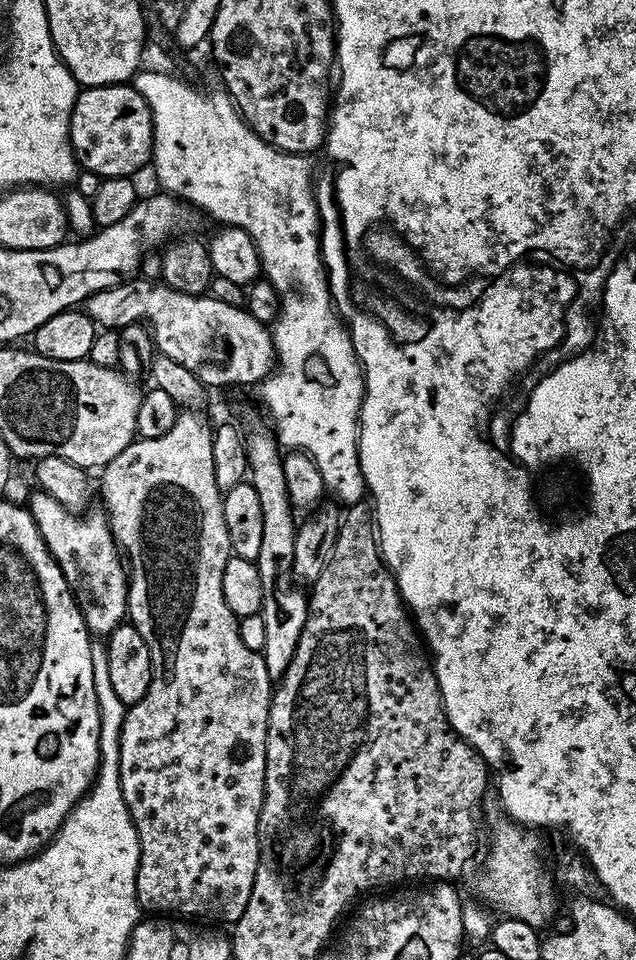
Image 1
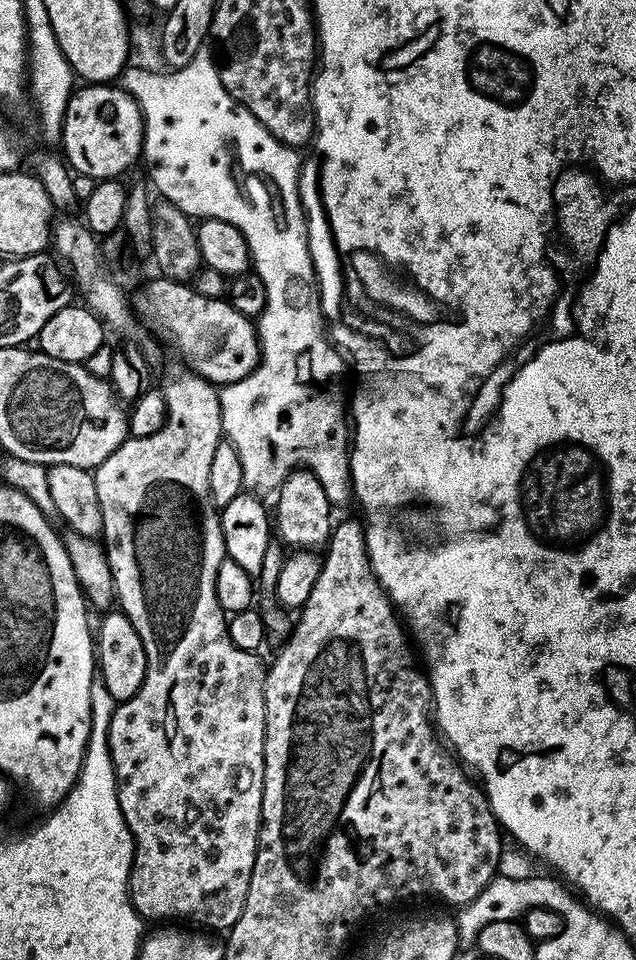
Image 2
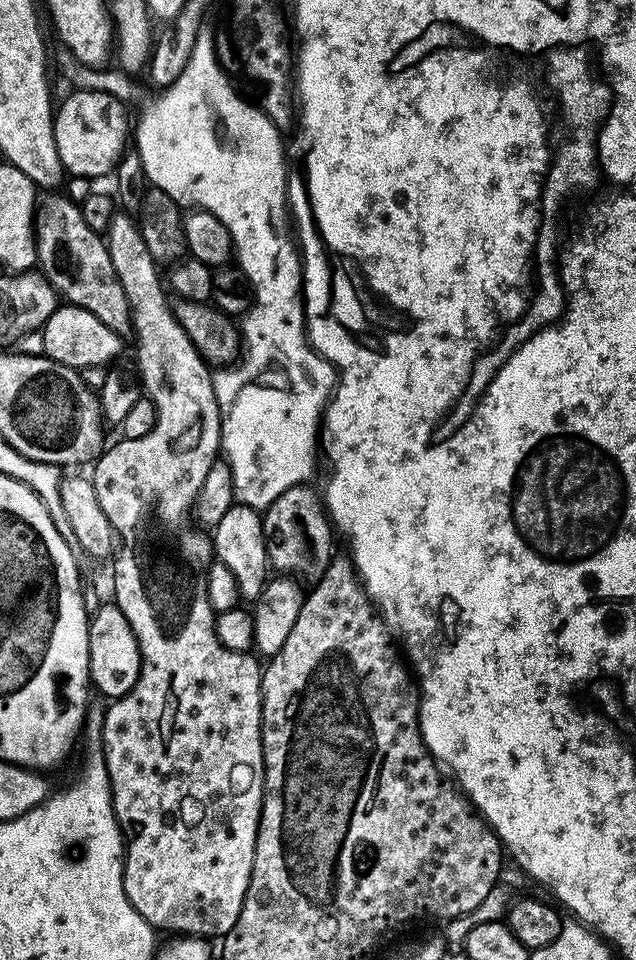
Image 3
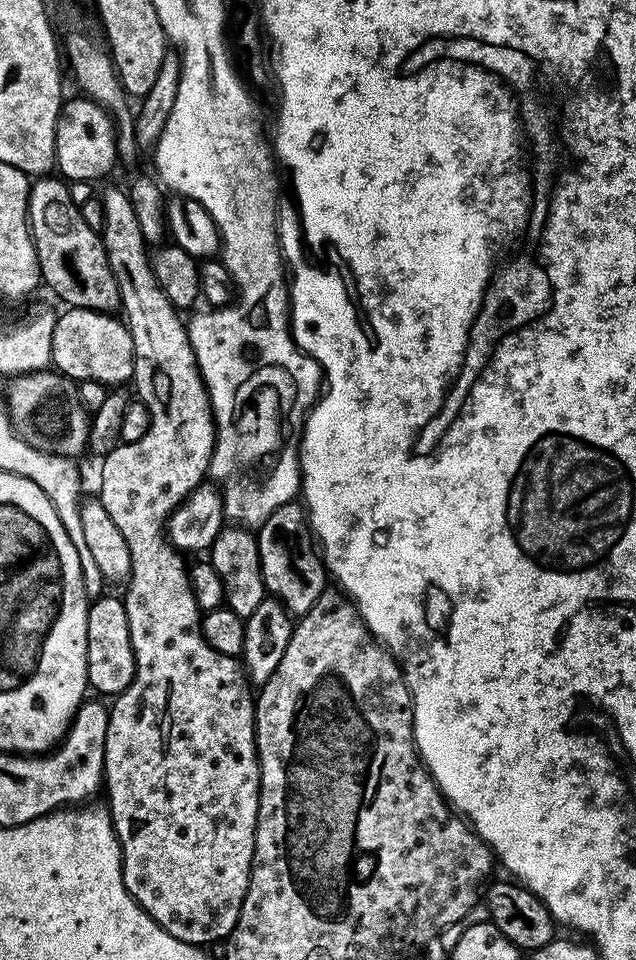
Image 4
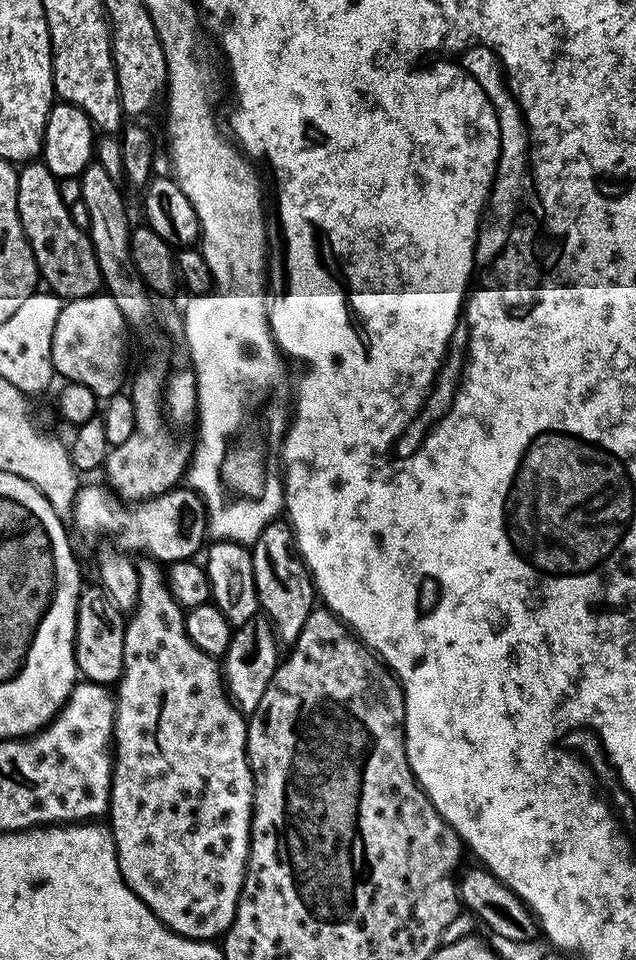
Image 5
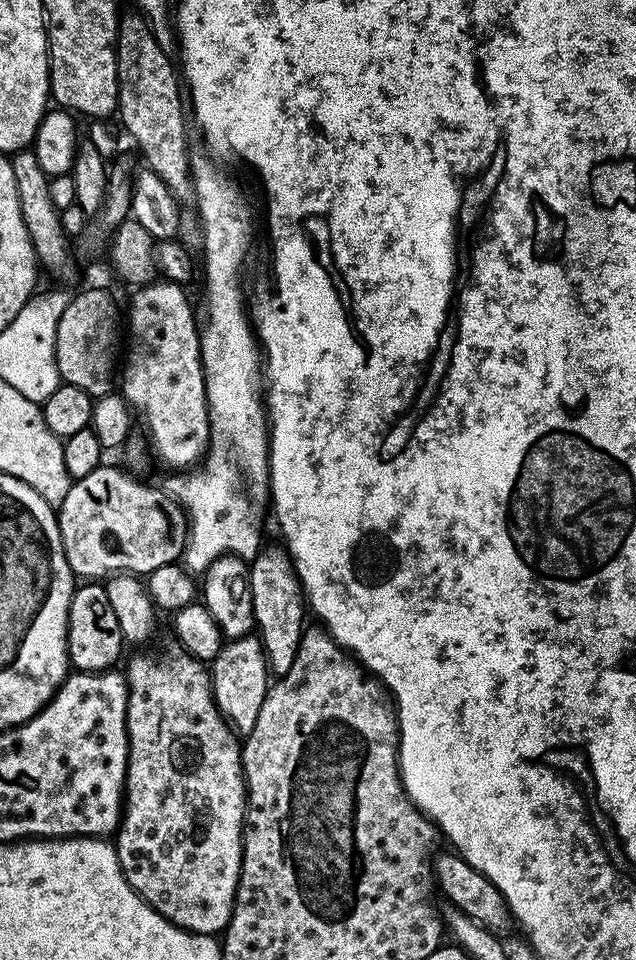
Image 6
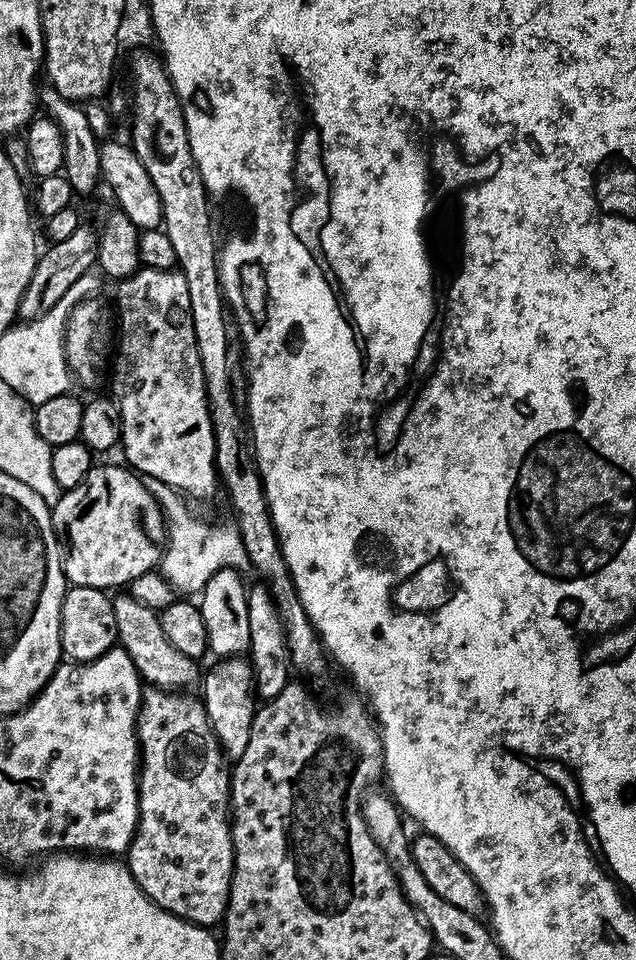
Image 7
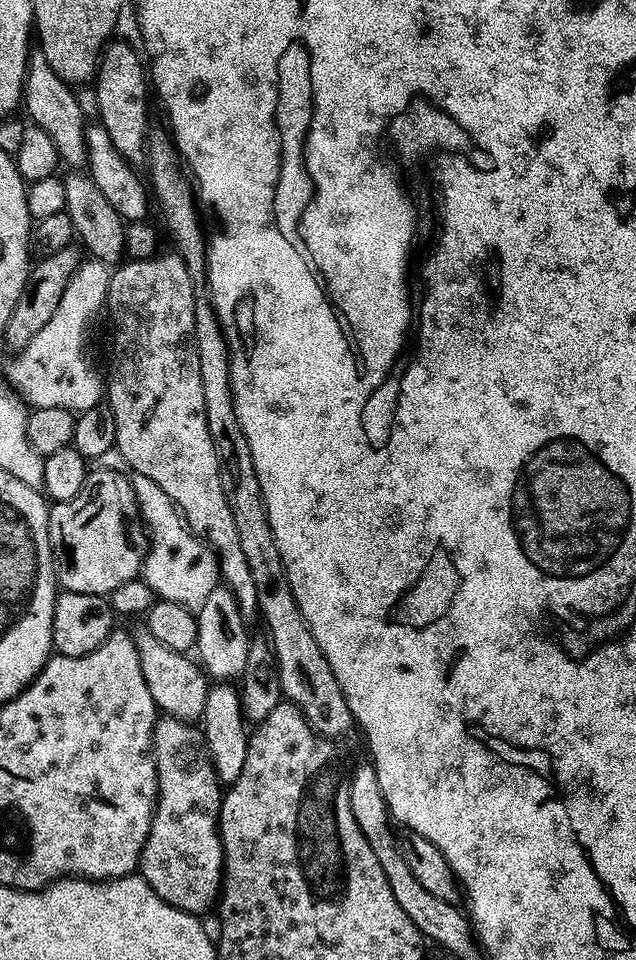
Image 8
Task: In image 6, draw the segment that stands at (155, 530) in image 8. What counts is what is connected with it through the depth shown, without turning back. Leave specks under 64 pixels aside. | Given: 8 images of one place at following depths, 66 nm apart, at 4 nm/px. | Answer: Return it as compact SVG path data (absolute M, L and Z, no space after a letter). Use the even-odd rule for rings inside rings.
M197 155L193 159L192 181L196 184L194 208L197 208L195 211L204 230L202 253L204 252L204 278L207 284L204 288L204 316L202 312L200 328L200 360L204 364L204 389L208 395L210 439L208 450L199 467L184 475L172 474L172 477L162 484L164 491L175 497L179 505L186 510L187 519L190 521L182 564L193 574L203 574L219 556L237 556L245 562L255 560L262 547L260 532L256 527L260 524L260 511L266 508L270 500L270 429L266 400L262 395L262 352L246 311L245 297L240 297L240 267L243 266L244 255L252 244L252 212L248 209L239 186L234 181L227 180L215 168L217 165L207 155L204 156Z

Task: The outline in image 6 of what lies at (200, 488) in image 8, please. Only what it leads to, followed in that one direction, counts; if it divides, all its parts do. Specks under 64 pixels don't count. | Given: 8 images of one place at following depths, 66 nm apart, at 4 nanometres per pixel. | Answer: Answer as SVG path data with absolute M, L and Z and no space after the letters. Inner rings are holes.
M165 278L133 292L128 304L128 357L124 360L122 395L148 427L150 452L172 470L188 470L203 461L210 439L198 316L192 313L187 291Z

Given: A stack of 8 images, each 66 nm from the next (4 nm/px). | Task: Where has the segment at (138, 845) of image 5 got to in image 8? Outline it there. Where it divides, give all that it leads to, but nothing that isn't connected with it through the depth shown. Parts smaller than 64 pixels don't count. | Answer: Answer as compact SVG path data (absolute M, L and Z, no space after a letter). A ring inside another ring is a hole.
M170 715L157 719L154 730L152 731L152 757L156 760L156 806L152 810L152 825L148 831L146 842L140 851L140 862L138 865L139 875L143 876L144 881L148 883L154 890L154 894L158 894L158 898L162 898L170 906L174 906L183 912L191 912L193 914L204 914L209 911L208 908L217 903L220 886L224 878L224 851L220 845L220 801L222 799L222 785L216 776L216 771L212 765L212 759L208 753L208 747L204 741L203 731L195 723L188 723L182 720L176 720Z

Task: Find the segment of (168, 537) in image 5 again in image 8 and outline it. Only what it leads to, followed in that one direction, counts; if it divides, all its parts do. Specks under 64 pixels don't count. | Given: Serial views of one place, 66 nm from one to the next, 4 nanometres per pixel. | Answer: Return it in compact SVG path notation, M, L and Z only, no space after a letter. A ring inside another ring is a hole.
M97 469L87 473L83 486L74 498L51 505L47 530L50 534L57 585L67 592L107 597L123 583L139 577L150 547L150 538L137 506L136 491L133 490L131 479L124 476L123 471Z

